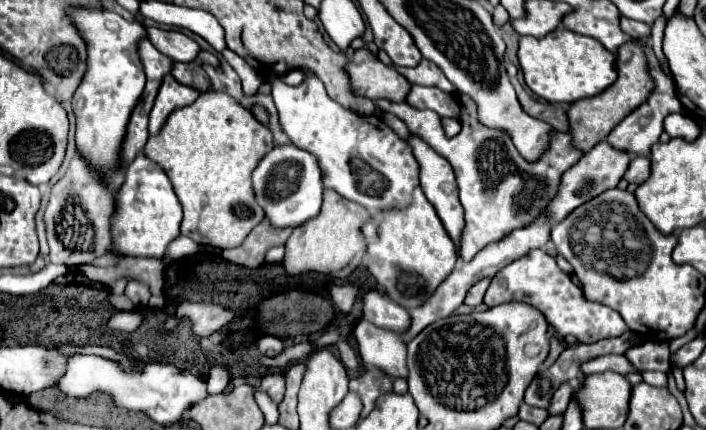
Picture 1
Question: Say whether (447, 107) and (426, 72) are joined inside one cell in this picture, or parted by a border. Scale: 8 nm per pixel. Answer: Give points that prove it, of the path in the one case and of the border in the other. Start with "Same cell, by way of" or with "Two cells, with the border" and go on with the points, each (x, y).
Two cells, with the border (412, 84), (438, 87), (438, 89), (441, 89), (442, 91), (456, 95)

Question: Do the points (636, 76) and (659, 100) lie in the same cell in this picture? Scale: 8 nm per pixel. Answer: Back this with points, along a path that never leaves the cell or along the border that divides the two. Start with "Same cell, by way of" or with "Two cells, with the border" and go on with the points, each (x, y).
Two cells, with the border (607, 140), (612, 129), (617, 127), (634, 109), (645, 103), (654, 92), (655, 81), (651, 76), (649, 61), (641, 41)

